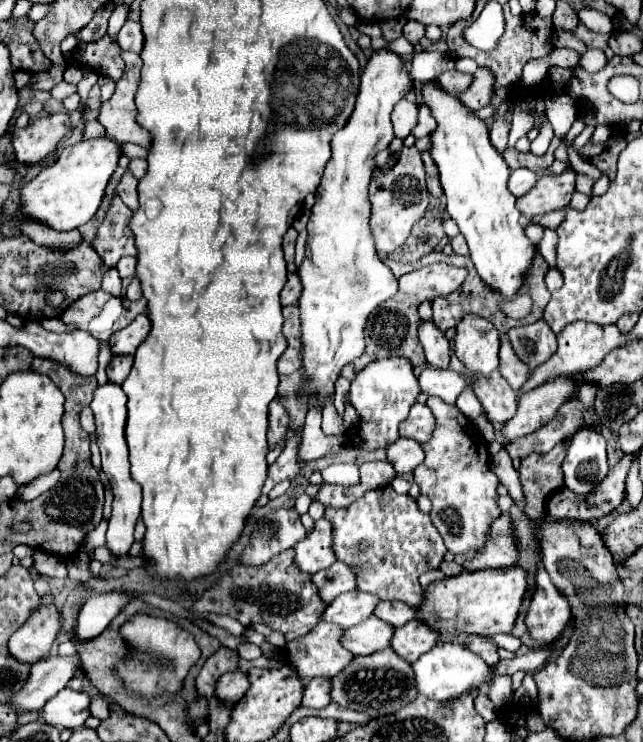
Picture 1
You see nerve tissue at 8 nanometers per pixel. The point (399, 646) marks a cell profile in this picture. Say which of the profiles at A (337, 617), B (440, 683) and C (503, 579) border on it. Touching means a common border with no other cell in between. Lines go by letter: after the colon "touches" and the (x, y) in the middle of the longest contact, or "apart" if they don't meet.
A: apart
B: touches (426, 652)
C: touches (432, 627)

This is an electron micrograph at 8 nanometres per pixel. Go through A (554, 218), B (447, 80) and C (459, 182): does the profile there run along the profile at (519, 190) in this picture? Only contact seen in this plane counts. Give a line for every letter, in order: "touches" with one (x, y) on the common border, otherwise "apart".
A: apart
B: apart
C: touches (508, 188)

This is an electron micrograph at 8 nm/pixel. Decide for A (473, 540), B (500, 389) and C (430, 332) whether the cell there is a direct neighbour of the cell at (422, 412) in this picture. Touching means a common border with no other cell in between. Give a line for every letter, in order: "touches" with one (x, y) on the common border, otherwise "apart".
A: touches (434, 422)
B: apart
C: apart

